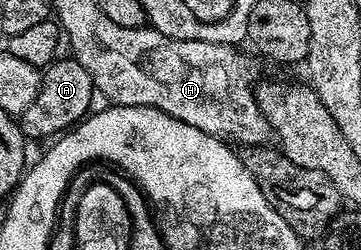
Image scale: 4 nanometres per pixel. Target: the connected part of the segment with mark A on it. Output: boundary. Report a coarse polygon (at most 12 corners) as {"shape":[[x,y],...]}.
{"shape":[[72,56],[44,67],[29,140],[60,136],[90,113],[95,87]]}

